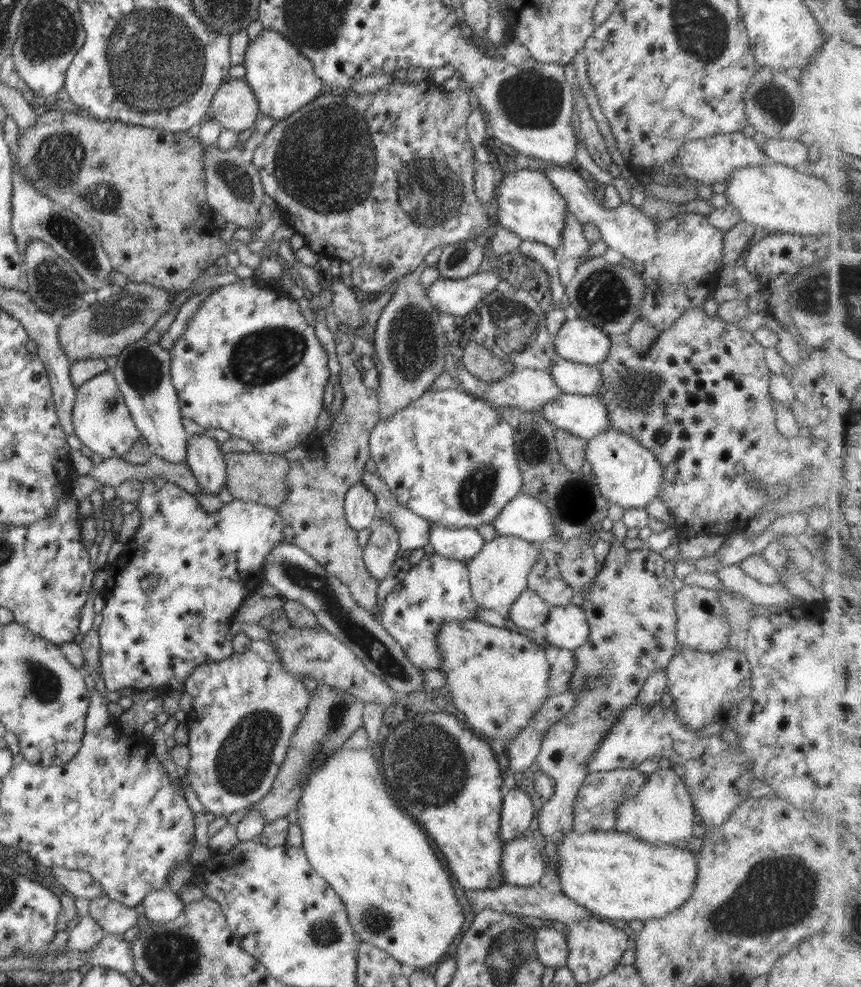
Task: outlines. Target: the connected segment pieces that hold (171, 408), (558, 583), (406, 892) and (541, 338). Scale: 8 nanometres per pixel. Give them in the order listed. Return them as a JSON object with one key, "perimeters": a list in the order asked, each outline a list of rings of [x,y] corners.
{"perimeters":[[[[145,338],[128,345],[118,356],[114,368],[114,378],[136,429],[148,441],[148,448],[162,461],[184,463],[186,441],[189,435],[182,425],[176,388],[170,374],[169,352],[159,343],[150,343]]],[[[542,549],[535,560],[527,576],[527,588],[533,590],[548,604],[564,606],[570,600],[576,590],[572,588],[558,568],[557,553],[548,549]]],[[[365,702],[362,722],[370,745],[365,749],[354,749],[352,746],[338,749],[328,755],[305,780],[296,808],[297,825],[303,836],[301,847],[310,866],[332,886],[344,903],[352,931],[360,941],[385,950],[404,965],[433,970],[459,936],[464,914],[452,888],[454,879],[436,857],[423,826],[418,826],[411,815],[396,806],[378,772],[372,746],[382,725],[384,710],[380,703]]],[[[505,280],[478,303],[480,321],[473,325],[472,338],[496,356],[511,362],[516,368],[548,371],[559,357],[553,336],[547,331],[545,313],[536,299],[525,290],[513,287]]]]}

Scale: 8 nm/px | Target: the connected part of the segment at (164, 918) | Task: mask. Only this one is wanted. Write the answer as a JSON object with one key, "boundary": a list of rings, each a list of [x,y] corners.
{"boundary":[[[164,889],[148,894],[144,898],[141,909],[145,912],[144,916],[151,920],[150,922],[164,924],[164,922],[172,922],[172,919],[180,915],[184,906],[178,894]]]}

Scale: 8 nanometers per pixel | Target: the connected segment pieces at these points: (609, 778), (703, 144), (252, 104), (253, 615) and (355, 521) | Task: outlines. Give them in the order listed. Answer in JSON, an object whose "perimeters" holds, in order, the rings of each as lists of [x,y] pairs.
{"perimeters":[[[[622,768],[588,773],[575,798],[573,830],[583,833],[584,831],[614,829],[617,821],[617,808],[632,798],[645,785],[648,778],[649,775],[641,773],[638,769]]],[[[742,132],[728,134],[715,134],[711,137],[699,138],[685,142],[675,154],[675,164],[687,178],[700,180],[704,185],[714,185],[728,180],[729,174],[736,168],[758,166],[770,162],[770,159],[761,150],[761,145],[756,143],[754,137],[746,137]]],[[[230,79],[216,91],[210,112],[226,130],[241,133],[253,129],[260,115],[256,95],[245,79]]],[[[255,592],[248,595],[230,622],[231,633],[233,636],[240,633],[242,624],[250,622],[258,624],[261,618],[270,615],[274,610],[282,608],[282,605],[283,600],[280,599],[280,596],[269,598]]],[[[362,483],[348,489],[344,508],[348,525],[357,532],[372,527],[379,516],[374,493]]]]}

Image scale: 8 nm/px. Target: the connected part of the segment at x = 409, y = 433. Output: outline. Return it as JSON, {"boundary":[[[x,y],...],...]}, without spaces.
{"boundary":[[[446,383],[429,389],[421,398],[414,400],[406,408],[398,410],[394,415],[390,415],[386,419],[380,419],[370,434],[368,446],[370,448],[370,457],[374,460],[375,466],[378,468],[377,476],[389,486],[389,489],[396,496],[396,500],[402,506],[406,506],[414,514],[430,522],[434,522],[434,524],[440,523],[452,529],[462,527],[476,529],[482,527],[484,524],[490,524],[489,522],[496,518],[496,515],[506,506],[506,503],[510,502],[520,492],[522,474],[520,474],[518,460],[516,460],[516,446],[514,446],[516,442],[515,434],[512,425],[504,421],[499,411],[492,405],[481,399],[476,399],[476,397],[468,393],[462,392],[458,387]]]}

